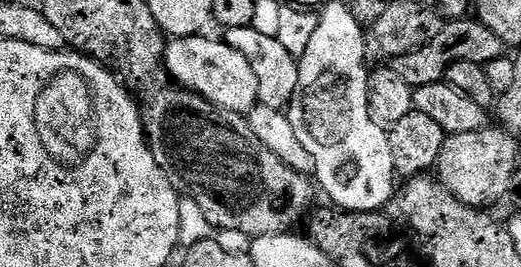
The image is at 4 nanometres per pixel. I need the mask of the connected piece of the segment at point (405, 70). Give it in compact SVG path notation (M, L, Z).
M467 18L443 23L442 32L436 34L432 42L420 46L415 52L393 57L388 66L396 70L396 74L400 74L400 78L404 78L410 88L415 89L439 83L445 77L448 66L452 66L452 62L476 62L485 66L503 54L502 40L496 38L496 34L492 34L492 30L488 30L488 26L481 24L478 19Z

